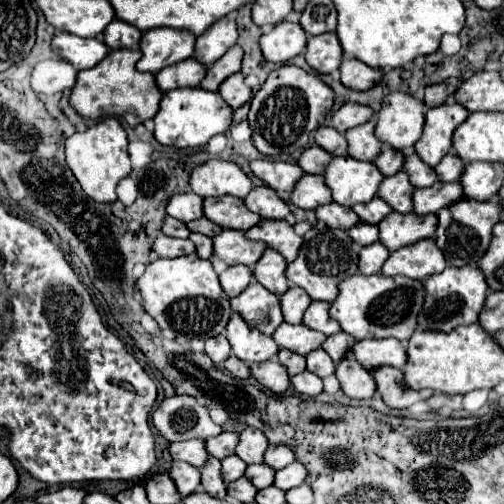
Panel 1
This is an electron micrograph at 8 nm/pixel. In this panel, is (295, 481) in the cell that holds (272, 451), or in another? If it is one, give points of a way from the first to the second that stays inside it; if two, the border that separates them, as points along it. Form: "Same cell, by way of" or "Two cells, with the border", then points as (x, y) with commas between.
Two cells, with the border (276, 472), (279, 469), (284, 469), (285, 467), (287, 467), (287, 465), (293, 464), (293, 461), (296, 460)

